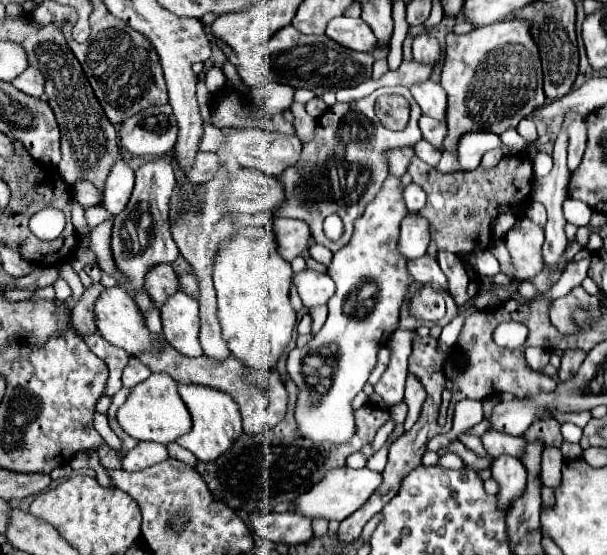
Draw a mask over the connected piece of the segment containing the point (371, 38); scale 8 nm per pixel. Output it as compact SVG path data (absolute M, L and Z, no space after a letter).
M349 16L333 18L327 24L325 34L331 40L343 44L345 48L359 50L359 52L369 52L375 46L375 42L377 42L377 38L371 32L367 22L363 22L361 18L349 18Z

